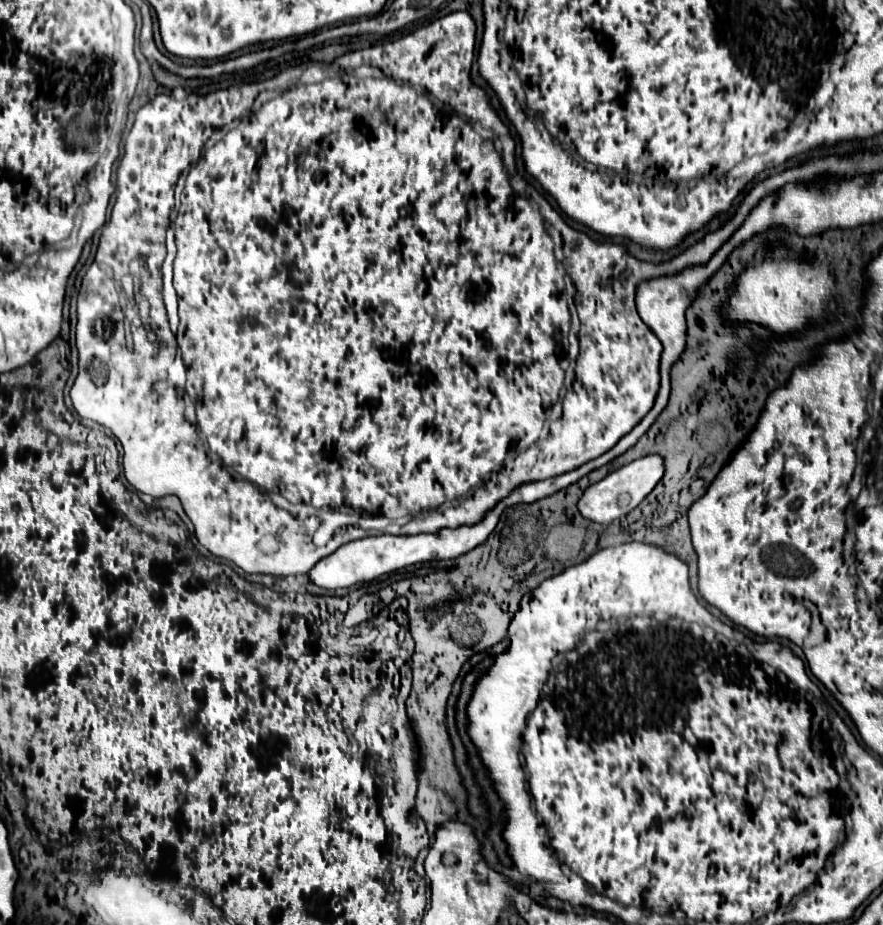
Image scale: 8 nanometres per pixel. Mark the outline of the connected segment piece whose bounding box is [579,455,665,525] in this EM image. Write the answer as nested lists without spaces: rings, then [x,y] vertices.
[[[661,455],[641,457],[641,459],[621,467],[621,469],[609,473],[599,483],[585,489],[583,497],[579,499],[579,511],[581,511],[583,517],[587,517],[595,523],[609,525],[611,521],[615,521],[615,519],[627,515],[629,511],[633,511],[653,491],[653,487],[661,481],[663,473],[665,473],[665,461],[663,461]]]

